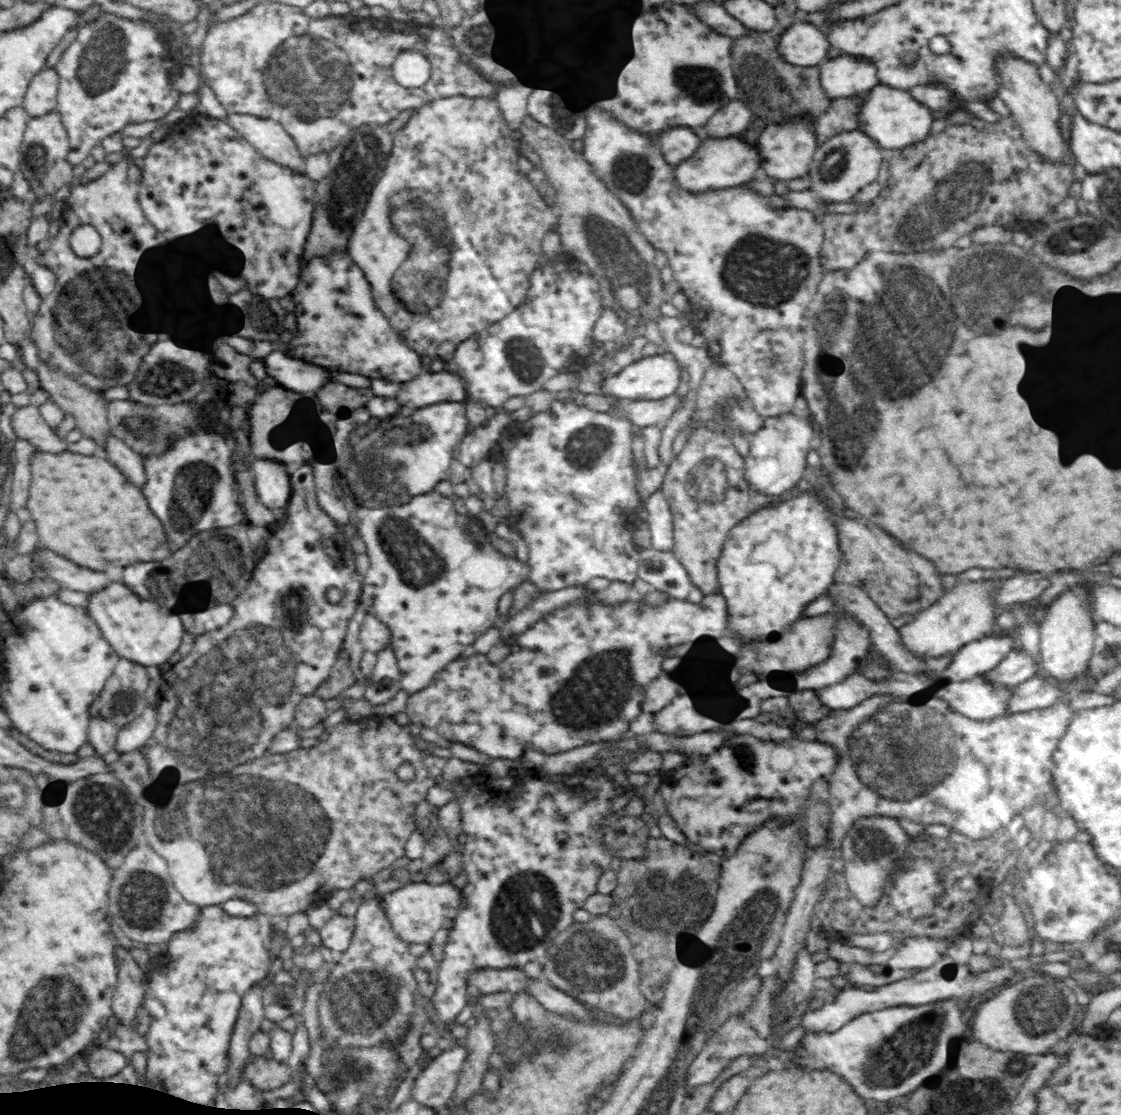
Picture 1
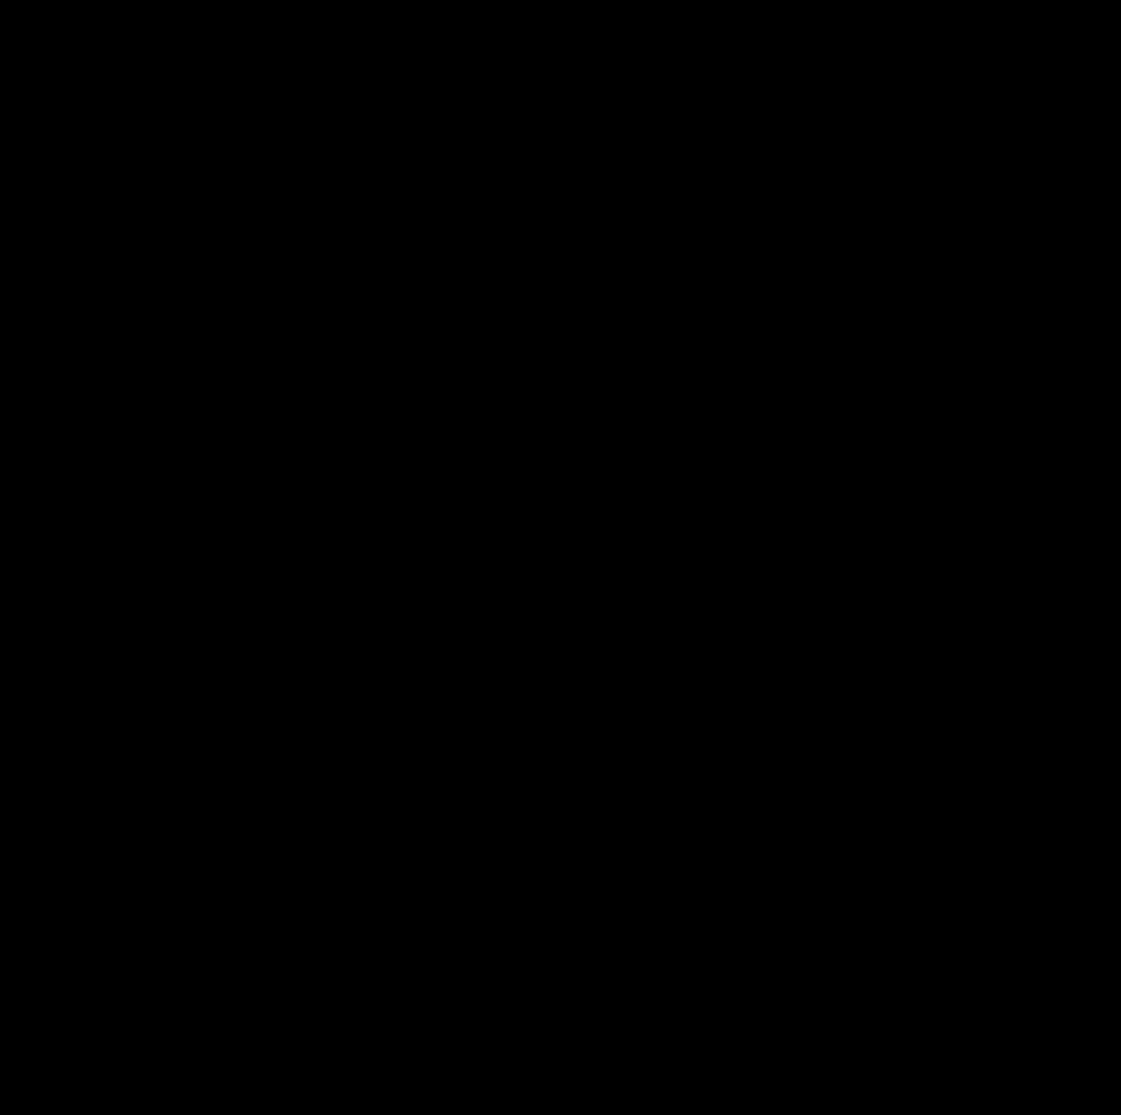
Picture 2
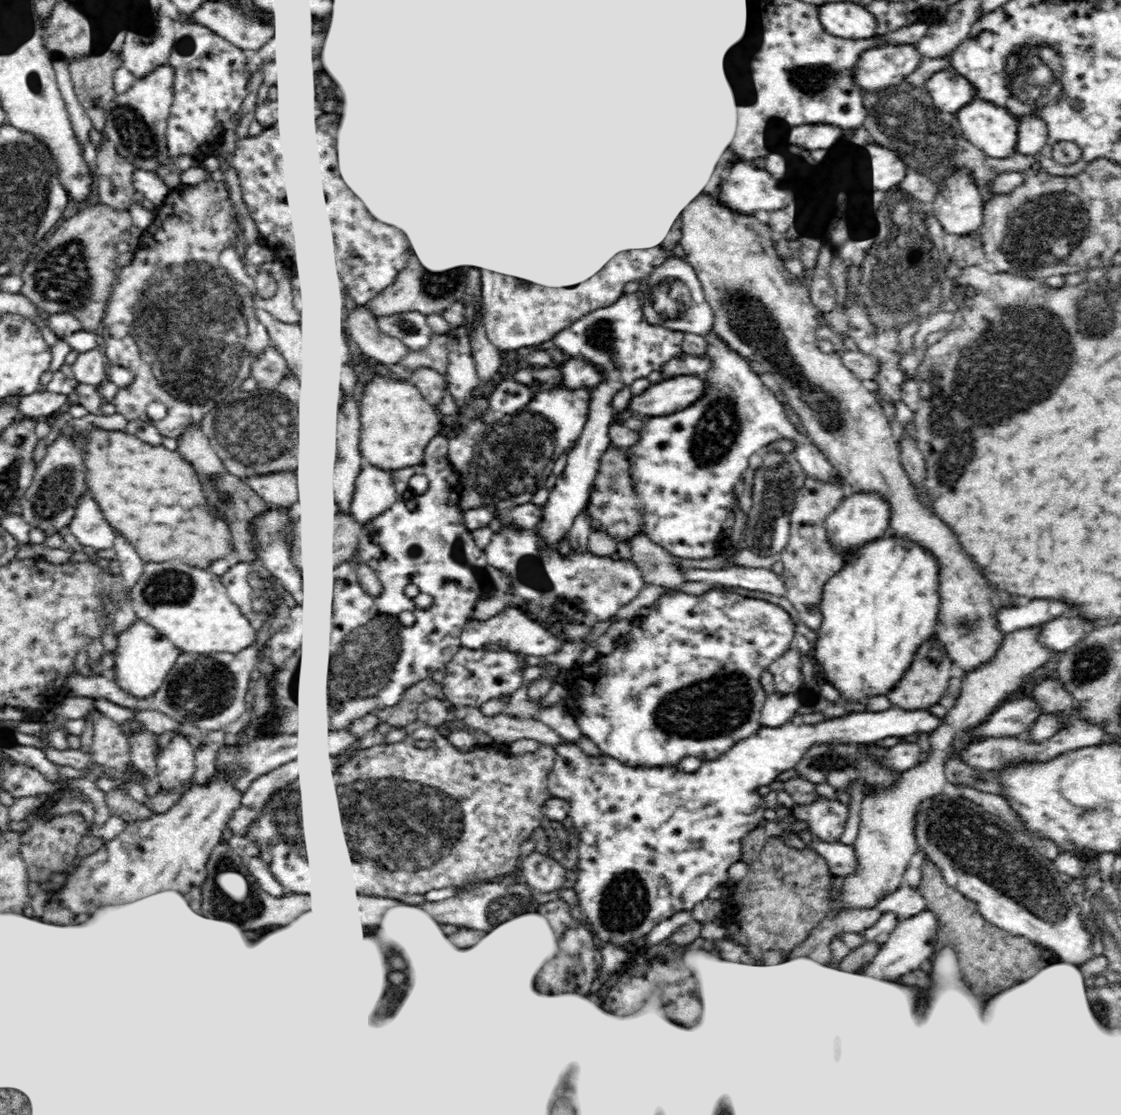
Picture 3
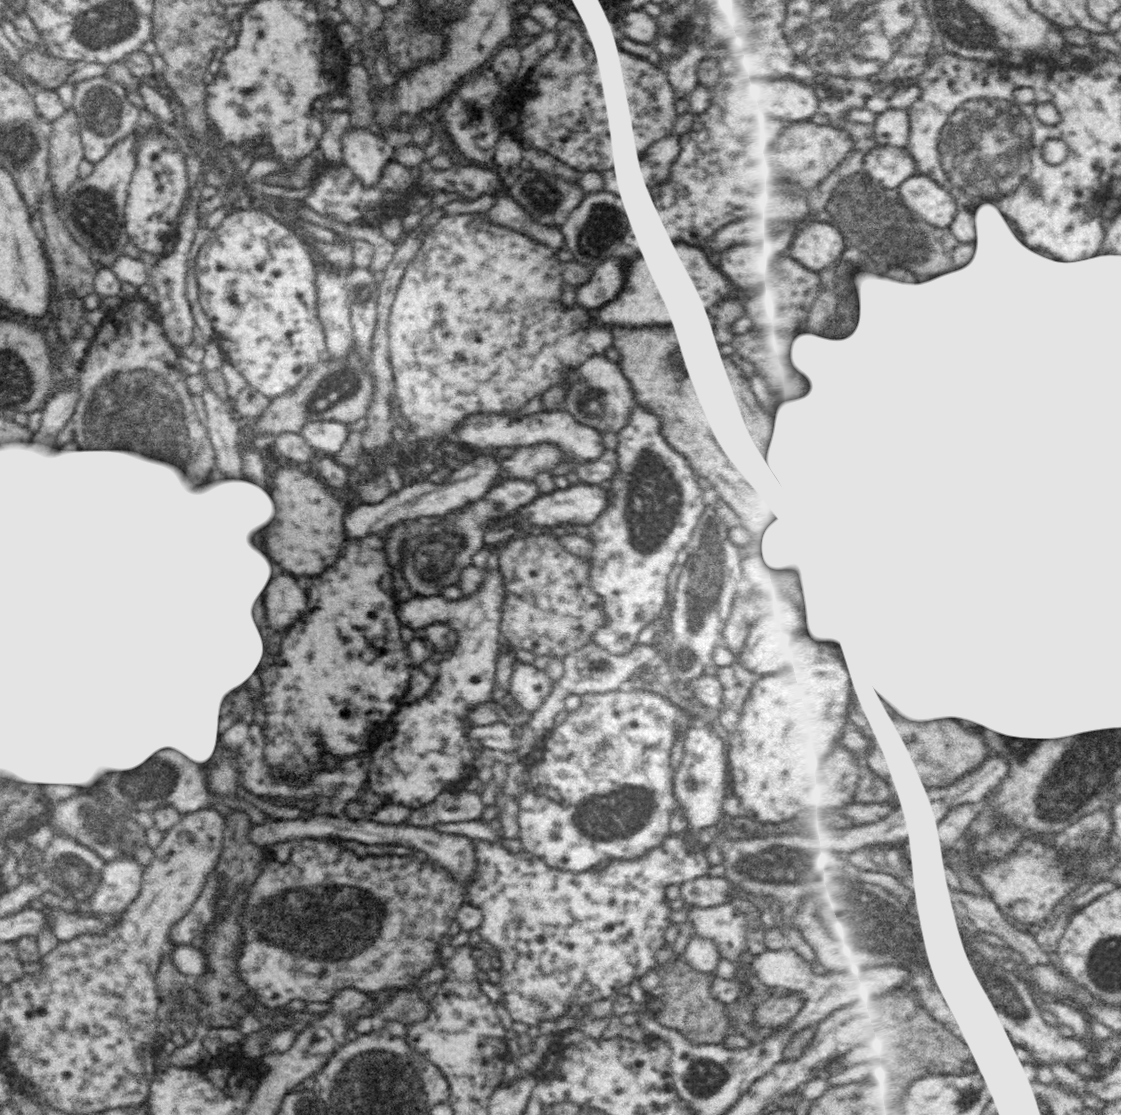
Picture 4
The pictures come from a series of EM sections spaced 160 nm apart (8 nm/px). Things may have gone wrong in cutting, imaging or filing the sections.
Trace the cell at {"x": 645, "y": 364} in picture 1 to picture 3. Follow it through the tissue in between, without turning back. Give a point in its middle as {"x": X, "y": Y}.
{"x": 667, "y": 398}

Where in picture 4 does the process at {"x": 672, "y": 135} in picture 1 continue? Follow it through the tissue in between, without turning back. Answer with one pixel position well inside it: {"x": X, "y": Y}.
{"x": 749, "y": 266}

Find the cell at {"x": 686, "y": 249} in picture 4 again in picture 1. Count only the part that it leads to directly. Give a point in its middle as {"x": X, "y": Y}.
{"x": 721, "y": 163}

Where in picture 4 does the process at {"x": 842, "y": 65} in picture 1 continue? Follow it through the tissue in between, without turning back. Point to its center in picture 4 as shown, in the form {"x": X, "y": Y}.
{"x": 888, "y": 165}

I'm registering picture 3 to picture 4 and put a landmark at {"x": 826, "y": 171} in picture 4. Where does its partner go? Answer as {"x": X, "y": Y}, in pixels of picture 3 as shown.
{"x": 876, "y": 94}

